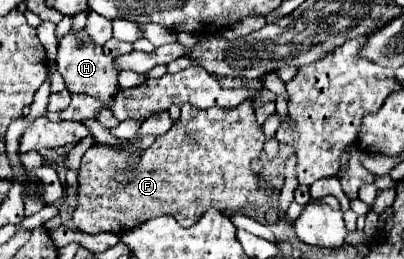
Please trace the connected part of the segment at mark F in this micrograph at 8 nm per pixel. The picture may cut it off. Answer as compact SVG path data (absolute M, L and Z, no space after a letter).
M245 100L235 108L207 108L201 110L197 106L185 104L181 108L181 116L173 122L171 130L163 136L157 136L153 146L141 152L137 164L131 164L129 156L119 148L107 144L95 144L89 152L93 152L93 202L89 202L89 216L95 214L95 232L117 232L123 234L141 222L171 214L179 220L181 226L193 226L197 218L201 218L209 208L215 210L245 210L249 206L259 208L269 202L273 190L267 180L251 170L251 162L261 156L263 150L263 128L255 120L255 102Z

